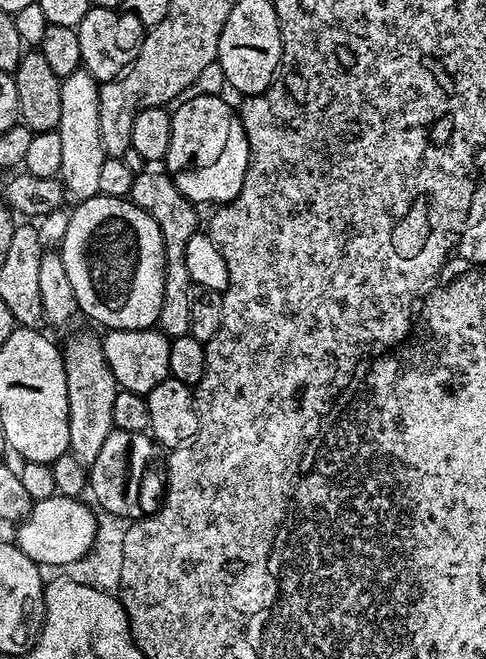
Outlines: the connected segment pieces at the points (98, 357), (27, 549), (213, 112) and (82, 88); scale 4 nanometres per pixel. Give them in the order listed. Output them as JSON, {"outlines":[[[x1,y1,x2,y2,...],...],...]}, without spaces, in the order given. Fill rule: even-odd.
{"outlines":[[[80,332,68,345,63,345,66,370,66,394,68,395,68,425,70,426,71,454,83,466,90,466,102,450,102,442,114,431,112,411,118,385,106,362,104,342,92,332]],[[59,494,45,500,35,501,27,509,23,519,19,521,18,527,20,529,17,530,16,537,14,537,16,547,21,548,33,562,41,566,49,564,52,568,60,568,63,564,65,566,75,564,77,560,82,559,88,552,93,551,98,523,98,516,95,516,82,501,83,499,80,498,66,497]],[[217,94,190,98,171,113,172,125,166,168,169,173,181,172,184,175,184,180,179,181,180,191,200,206,208,203,212,203,212,206,223,206,235,196,239,196,244,185,244,175,248,173,248,139,244,136,244,128,240,125,234,108,222,97,223,95]],[[77,70,60,81,62,112,56,133,62,140,62,160,58,179,64,185,67,199,72,202,89,200,98,193,98,178,106,159,100,138,100,84,89,72]]]}

